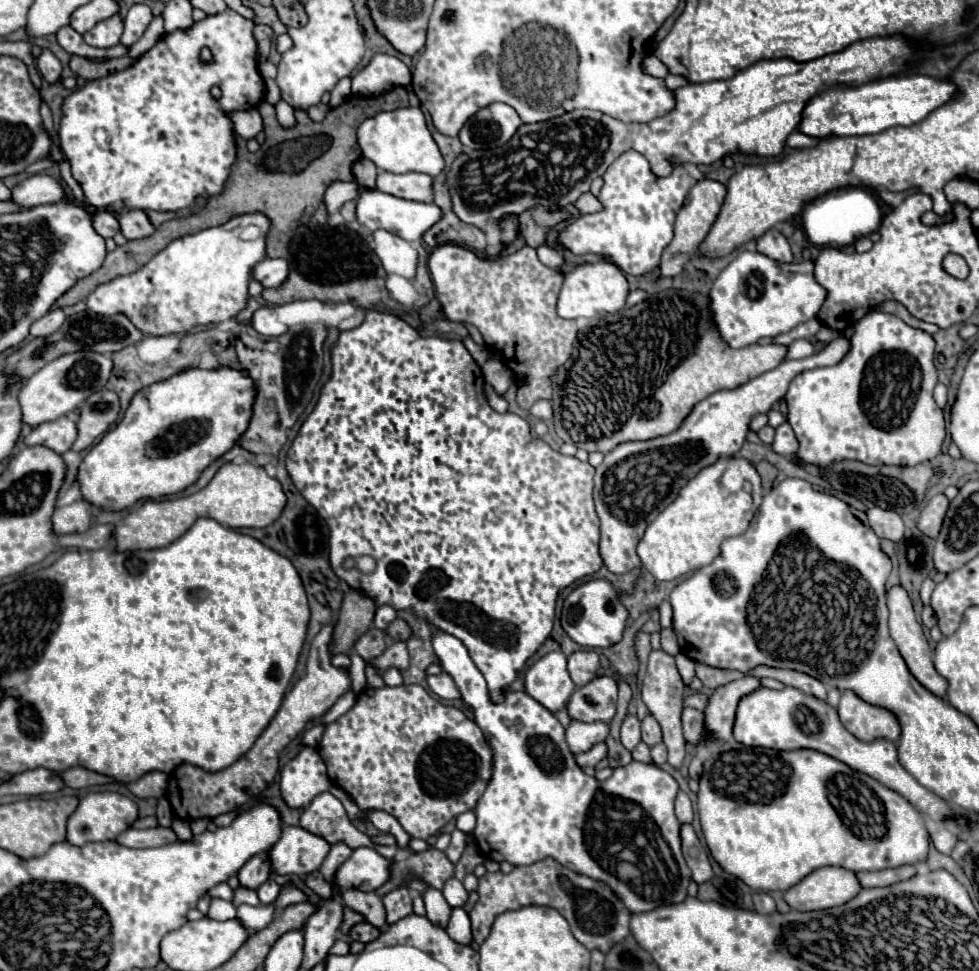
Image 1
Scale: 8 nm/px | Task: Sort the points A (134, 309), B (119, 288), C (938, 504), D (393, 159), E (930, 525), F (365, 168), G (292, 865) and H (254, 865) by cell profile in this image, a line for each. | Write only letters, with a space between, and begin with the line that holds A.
A B
C E
D
F
G
H

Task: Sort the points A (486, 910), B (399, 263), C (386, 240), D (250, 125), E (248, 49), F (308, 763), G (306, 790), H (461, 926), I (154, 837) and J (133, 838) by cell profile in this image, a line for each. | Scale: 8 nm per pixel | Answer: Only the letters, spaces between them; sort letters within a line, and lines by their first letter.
A
B C
D
E
F G
H
I J

